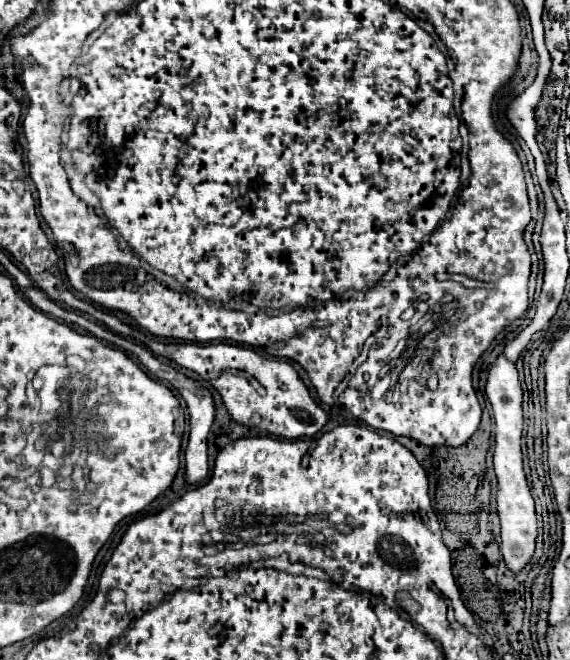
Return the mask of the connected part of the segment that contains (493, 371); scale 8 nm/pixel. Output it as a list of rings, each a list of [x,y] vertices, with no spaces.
[[[503,355],[495,361],[489,369],[487,385],[485,385],[487,399],[493,407],[495,417],[495,475],[499,481],[497,493],[497,513],[501,519],[501,553],[505,565],[513,573],[521,573],[535,553],[537,543],[537,517],[535,517],[535,503],[525,479],[523,459],[521,459],[521,431],[523,431],[523,389],[521,379],[513,363],[509,363]]]

